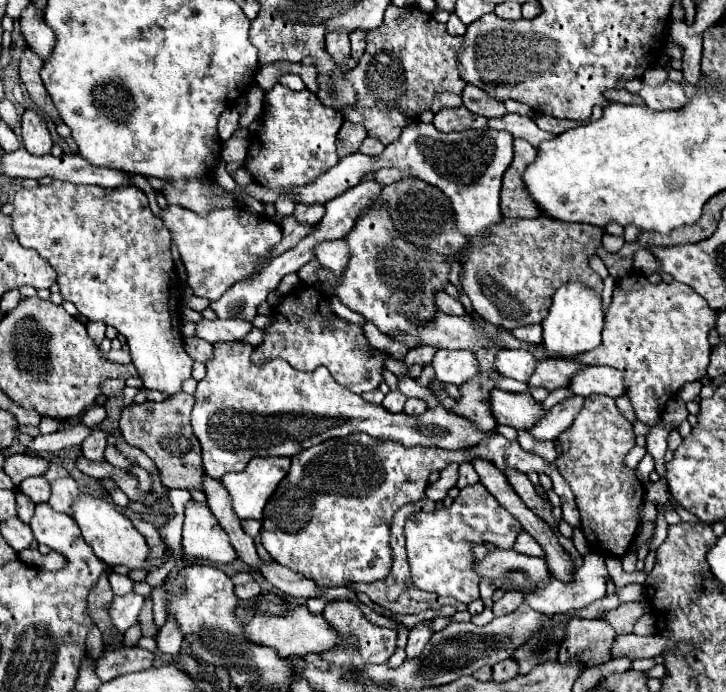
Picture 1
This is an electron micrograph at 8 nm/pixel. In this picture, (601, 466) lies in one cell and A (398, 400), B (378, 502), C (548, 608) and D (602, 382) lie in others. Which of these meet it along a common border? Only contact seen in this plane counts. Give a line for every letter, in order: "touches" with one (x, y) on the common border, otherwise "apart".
A: apart
B: touches (571, 491)
C: touches (598, 553)
D: touches (600, 394)

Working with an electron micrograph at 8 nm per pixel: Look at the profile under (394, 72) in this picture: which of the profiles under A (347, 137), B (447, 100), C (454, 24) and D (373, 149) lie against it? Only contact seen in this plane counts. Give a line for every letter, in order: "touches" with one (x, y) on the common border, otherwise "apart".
A: touches (358, 123)
B: touches (443, 91)
C: touches (450, 33)
D: touches (377, 139)

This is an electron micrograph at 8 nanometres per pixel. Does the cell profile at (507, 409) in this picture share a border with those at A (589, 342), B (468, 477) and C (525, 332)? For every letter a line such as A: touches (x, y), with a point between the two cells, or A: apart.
A: apart
B: apart
C: apart

